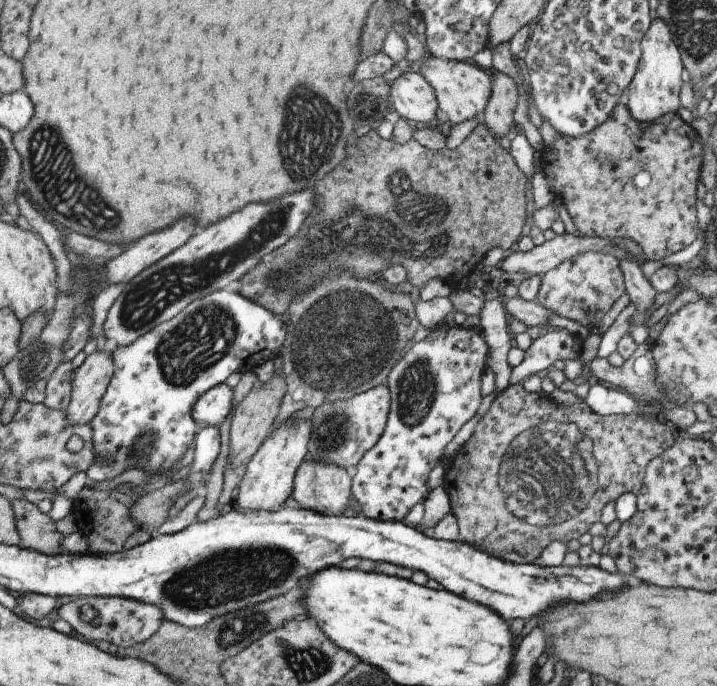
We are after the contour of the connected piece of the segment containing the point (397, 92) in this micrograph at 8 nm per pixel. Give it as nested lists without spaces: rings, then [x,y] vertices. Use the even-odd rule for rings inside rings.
[[[405,72],[397,76],[389,84],[389,106],[393,106],[401,120],[411,122],[415,128],[427,128],[437,124],[437,98],[433,88],[421,74]]]

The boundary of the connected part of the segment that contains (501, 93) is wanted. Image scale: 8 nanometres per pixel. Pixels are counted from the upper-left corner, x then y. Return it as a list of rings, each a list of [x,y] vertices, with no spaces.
[[[497,70],[491,72],[491,96],[483,110],[483,126],[495,136],[509,136],[513,126],[513,110],[517,104],[517,86],[515,82]]]

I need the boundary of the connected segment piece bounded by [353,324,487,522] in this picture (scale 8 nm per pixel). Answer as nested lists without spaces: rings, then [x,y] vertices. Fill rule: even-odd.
[[[439,324],[427,338],[417,342],[413,348],[409,346],[403,354],[401,362],[393,366],[387,378],[387,388],[391,394],[391,412],[389,412],[389,430],[381,434],[381,442],[361,458],[359,466],[353,472],[353,496],[361,504],[361,516],[369,520],[383,520],[383,522],[401,522],[405,512],[421,504],[421,500],[429,494],[427,488],[427,474],[441,462],[441,454],[447,442],[459,432],[459,428],[473,418],[479,408],[481,394],[479,394],[479,380],[487,366],[487,344],[479,330],[475,328],[461,328],[461,326],[443,326]]]

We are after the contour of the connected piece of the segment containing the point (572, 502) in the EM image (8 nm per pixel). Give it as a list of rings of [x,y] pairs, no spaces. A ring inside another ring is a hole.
[[[511,384],[511,386],[507,386],[503,392],[499,392],[493,398],[489,410],[477,422],[477,428],[475,428],[473,436],[457,450],[455,456],[449,458],[445,480],[443,480],[443,488],[445,488],[445,492],[447,492],[449,500],[451,500],[451,514],[457,518],[461,542],[465,542],[469,546],[471,544],[479,544],[479,546],[483,546],[489,552],[497,552],[497,558],[503,558],[505,552],[517,552],[523,558],[525,564],[531,564],[541,554],[541,550],[545,550],[551,542],[569,542],[571,538],[579,540],[585,532],[589,532],[591,524],[599,522],[601,508],[607,502],[615,502],[621,494],[635,494],[637,496],[637,492],[643,486],[645,468],[649,466],[649,462],[653,462],[653,458],[663,454],[673,444],[675,442],[671,438],[671,432],[669,432],[669,428],[665,426],[665,422],[661,418],[653,420],[647,414],[599,416],[585,402],[577,402],[577,404],[573,404],[569,408],[561,408],[551,398],[547,398],[543,392],[531,394],[531,392],[525,392],[521,384]]]

